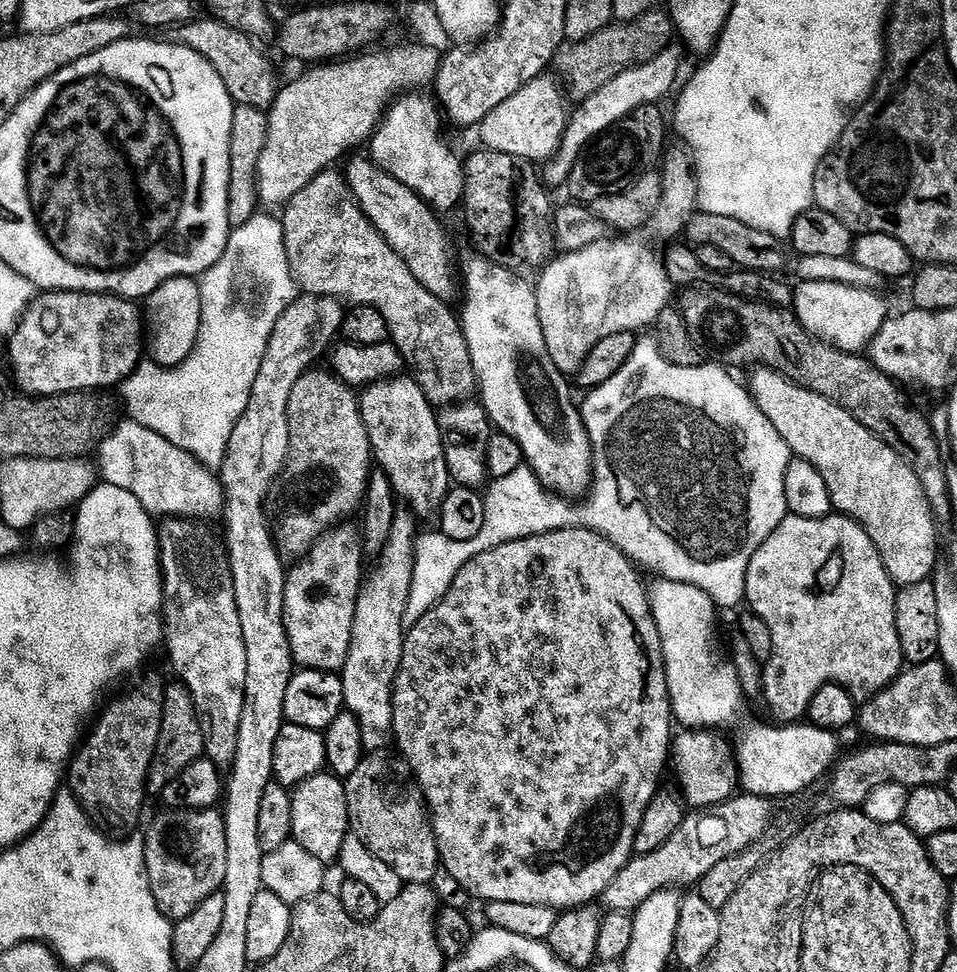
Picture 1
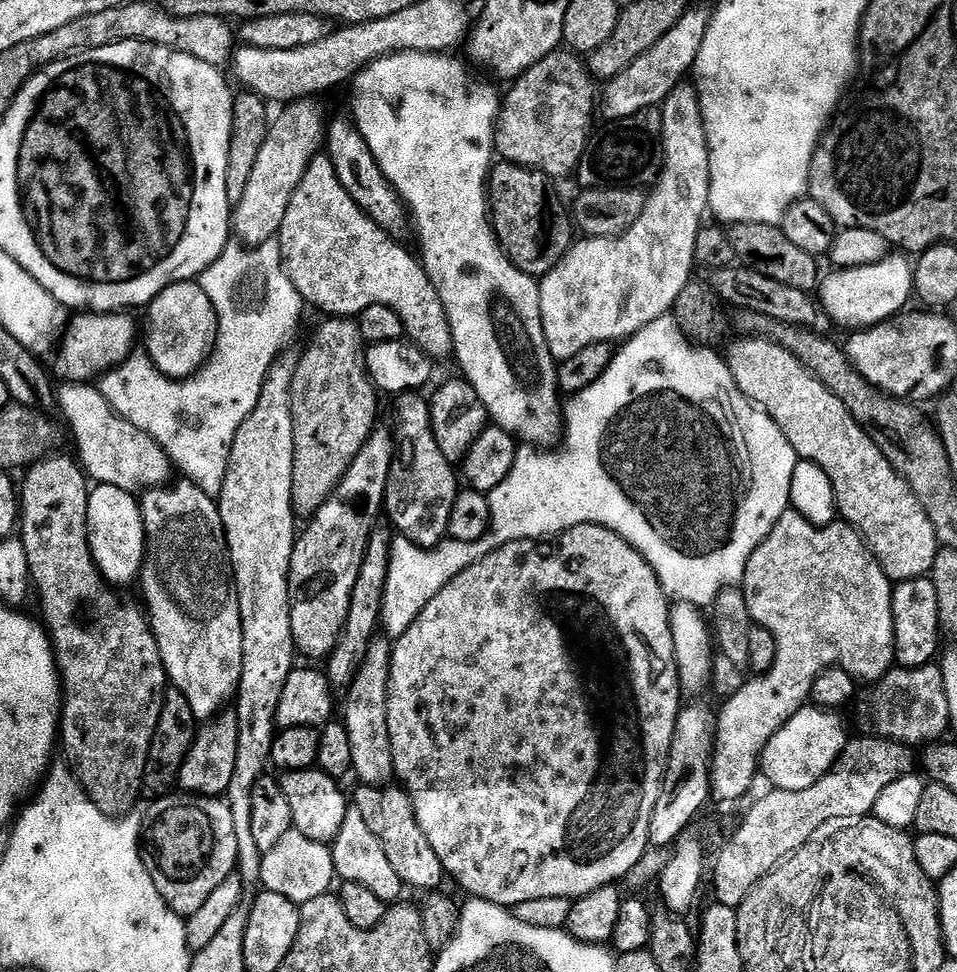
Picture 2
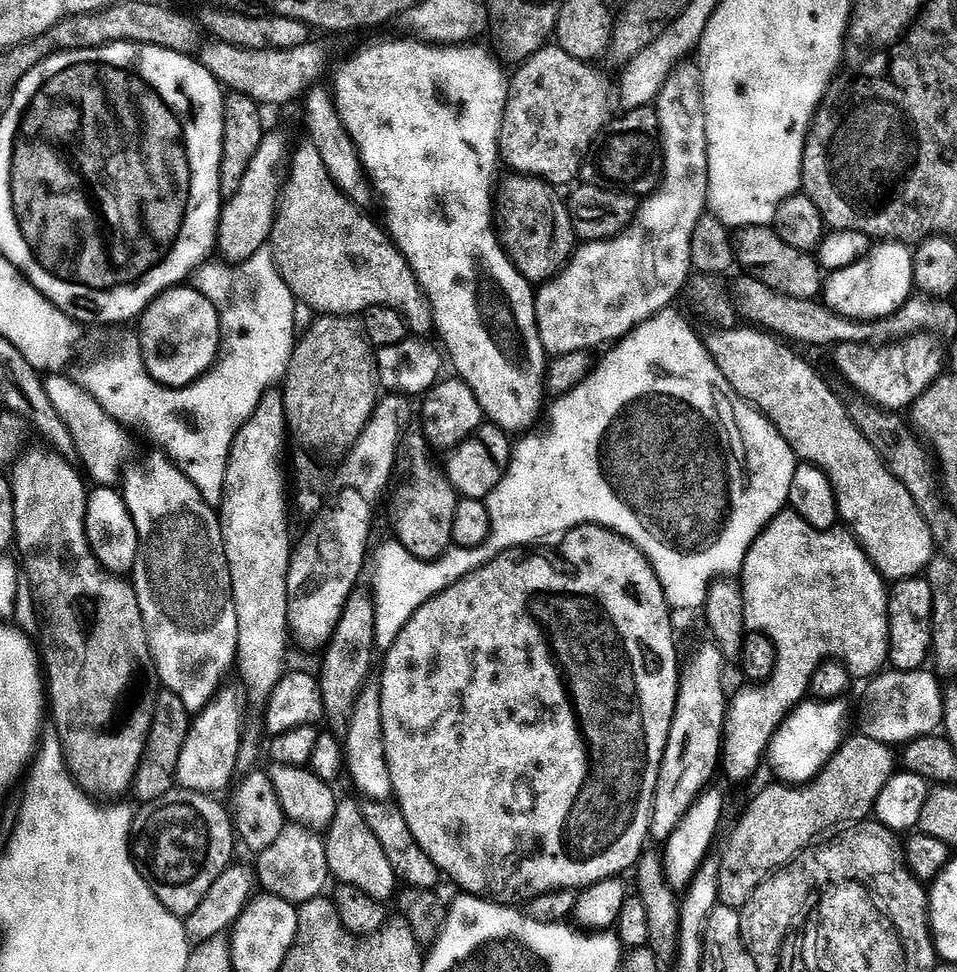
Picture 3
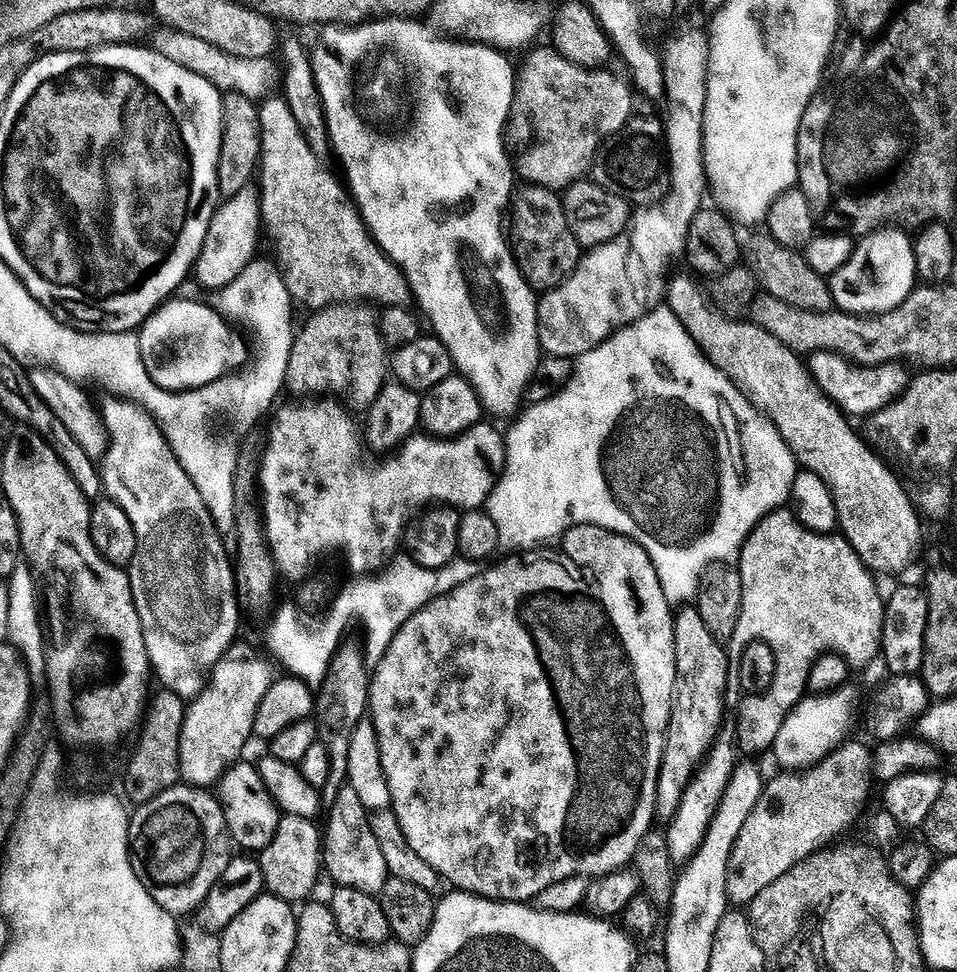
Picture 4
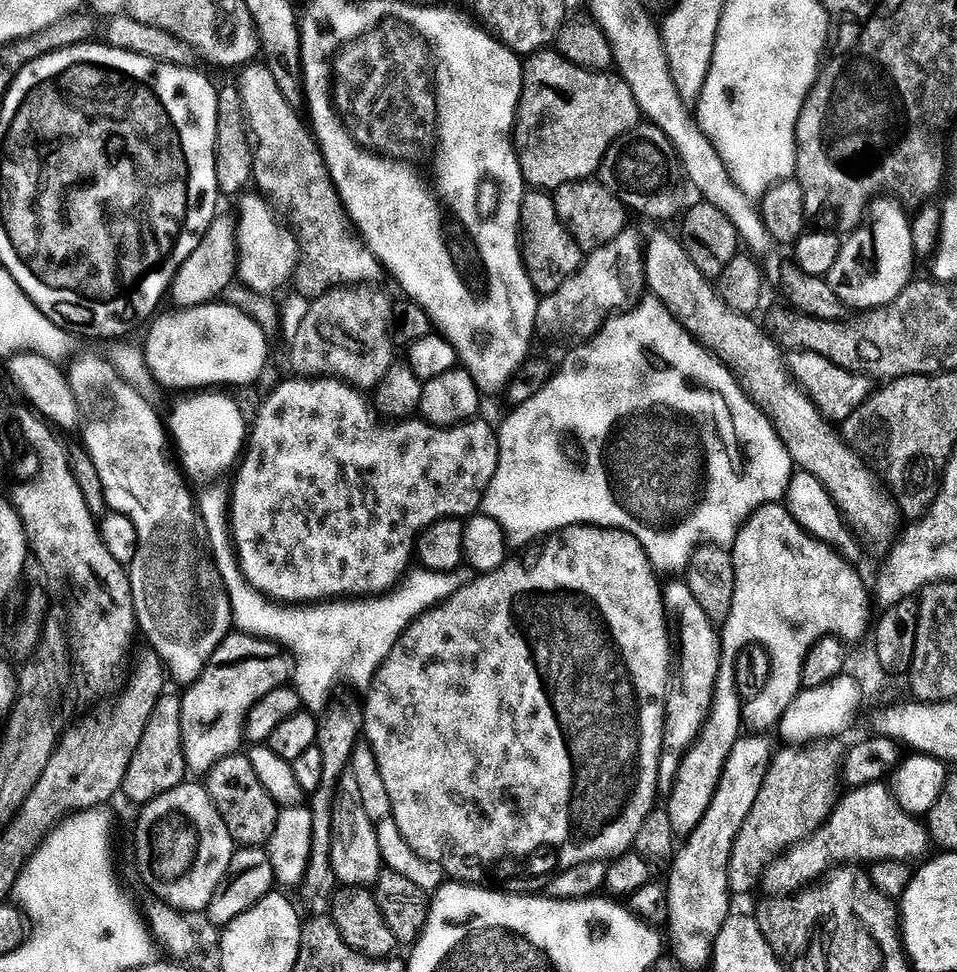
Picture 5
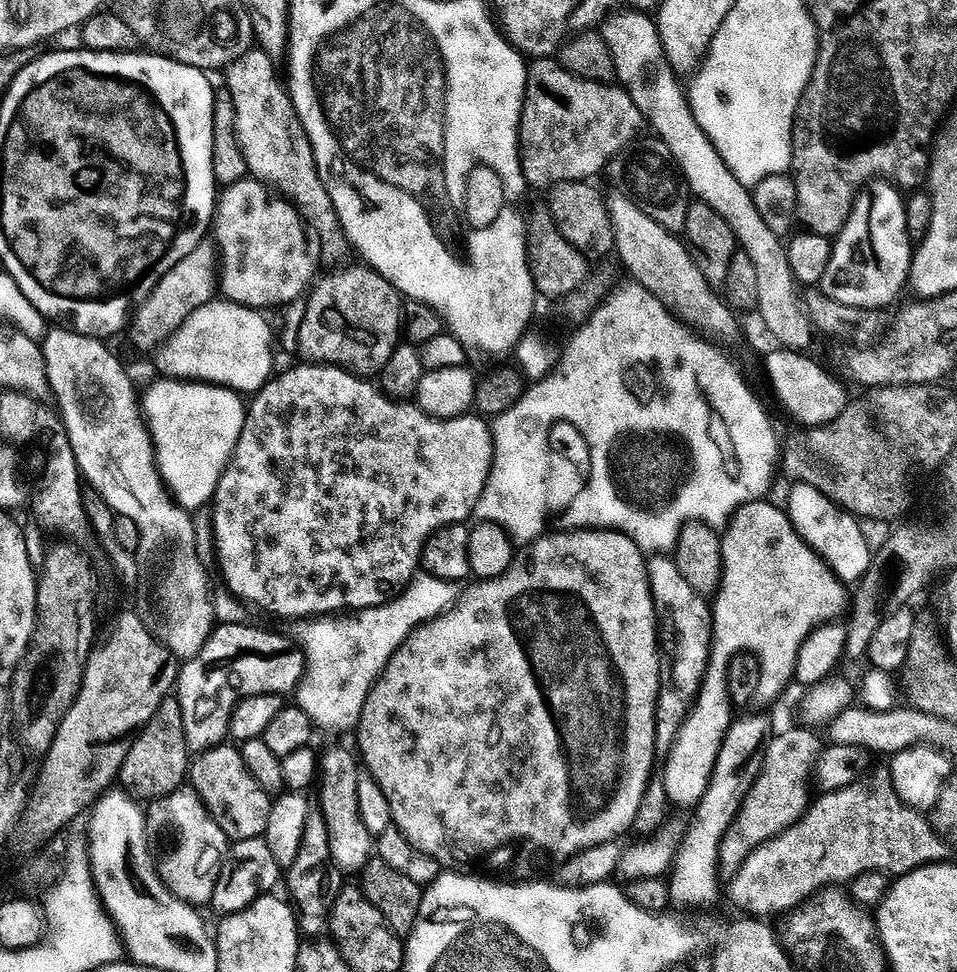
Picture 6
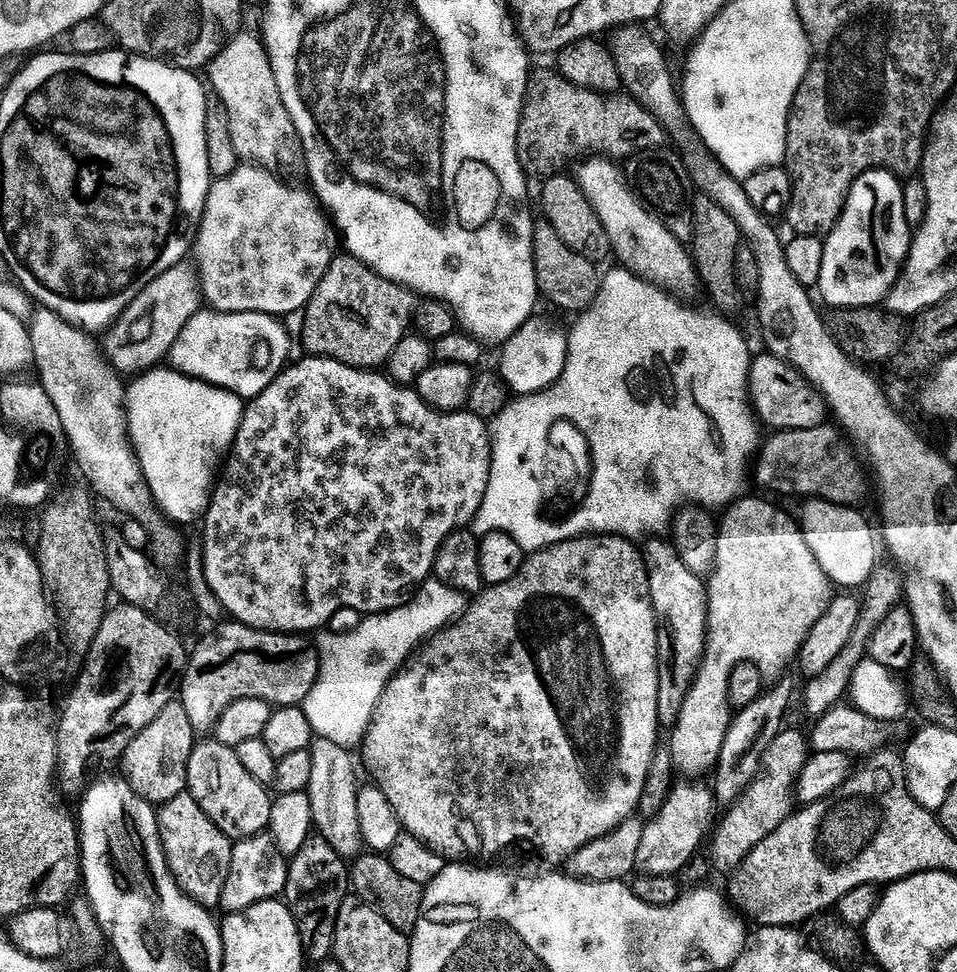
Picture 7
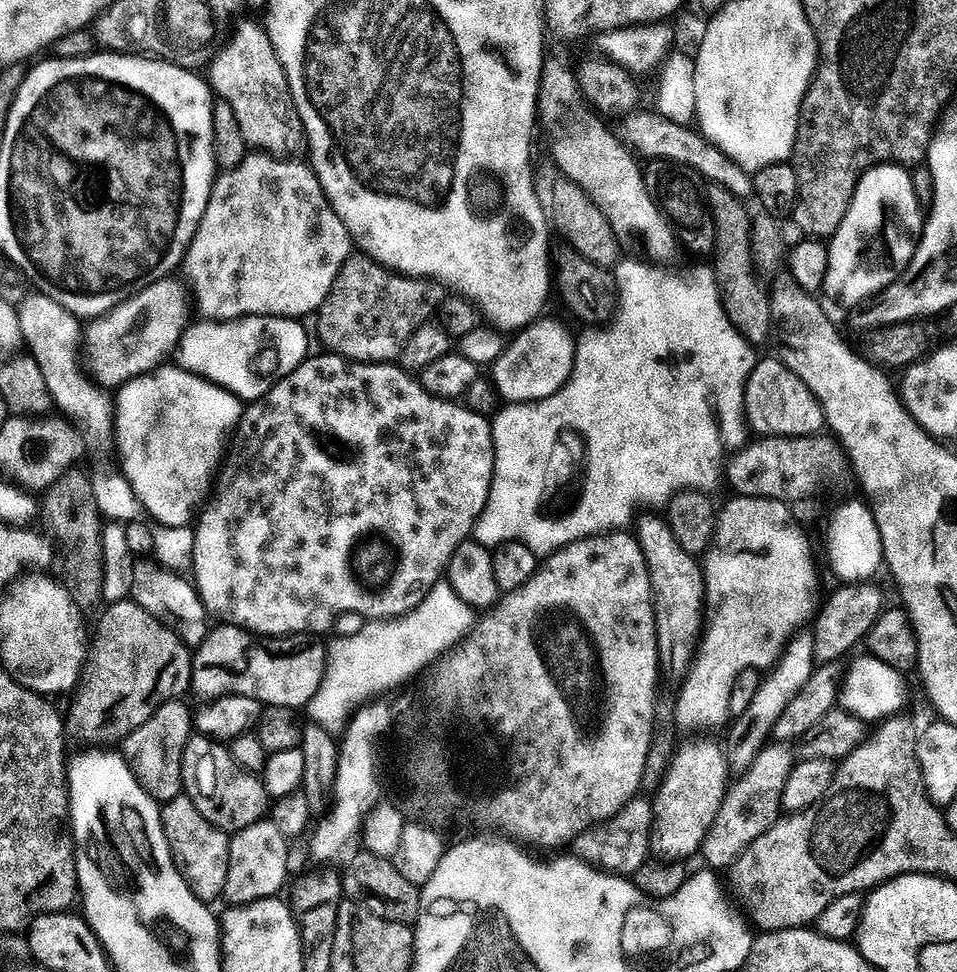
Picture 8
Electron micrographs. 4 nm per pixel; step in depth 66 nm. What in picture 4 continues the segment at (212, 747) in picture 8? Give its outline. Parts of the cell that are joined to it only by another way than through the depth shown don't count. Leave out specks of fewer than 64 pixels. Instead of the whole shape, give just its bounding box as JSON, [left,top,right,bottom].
[218,762,282,854]

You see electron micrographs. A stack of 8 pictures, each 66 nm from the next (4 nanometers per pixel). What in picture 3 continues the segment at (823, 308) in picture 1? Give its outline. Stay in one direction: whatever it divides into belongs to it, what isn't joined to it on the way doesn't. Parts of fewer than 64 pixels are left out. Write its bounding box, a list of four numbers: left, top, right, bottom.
[826,242,916,322]

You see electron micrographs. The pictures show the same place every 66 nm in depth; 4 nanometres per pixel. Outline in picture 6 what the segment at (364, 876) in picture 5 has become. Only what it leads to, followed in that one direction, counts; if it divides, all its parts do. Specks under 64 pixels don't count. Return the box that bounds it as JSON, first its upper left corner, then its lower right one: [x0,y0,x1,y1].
[318,748,374,874]

